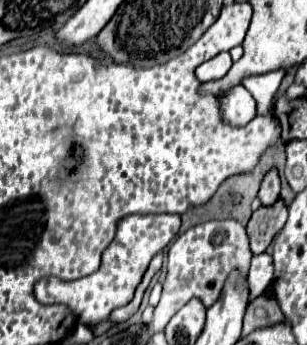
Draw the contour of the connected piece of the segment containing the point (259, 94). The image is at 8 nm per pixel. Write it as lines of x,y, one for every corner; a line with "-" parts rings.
277,69
273,73
263,73
263,75
253,75
243,79
243,85
257,101
257,115
273,113
273,103
283,77
285,77
285,69

